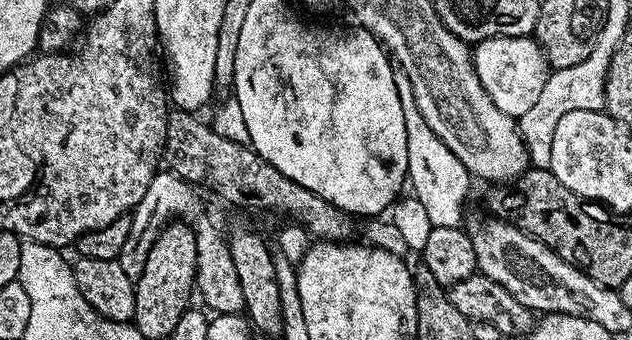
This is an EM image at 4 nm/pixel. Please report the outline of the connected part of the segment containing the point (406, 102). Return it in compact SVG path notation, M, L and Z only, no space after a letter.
M395 66L393 80L400 96L401 109L404 114L405 135L408 137L408 171L407 178L412 185L412 195L420 201L427 212L432 227L459 227L464 219L462 207L470 191L472 176L463 162L433 133L416 105L408 73L400 66Z

